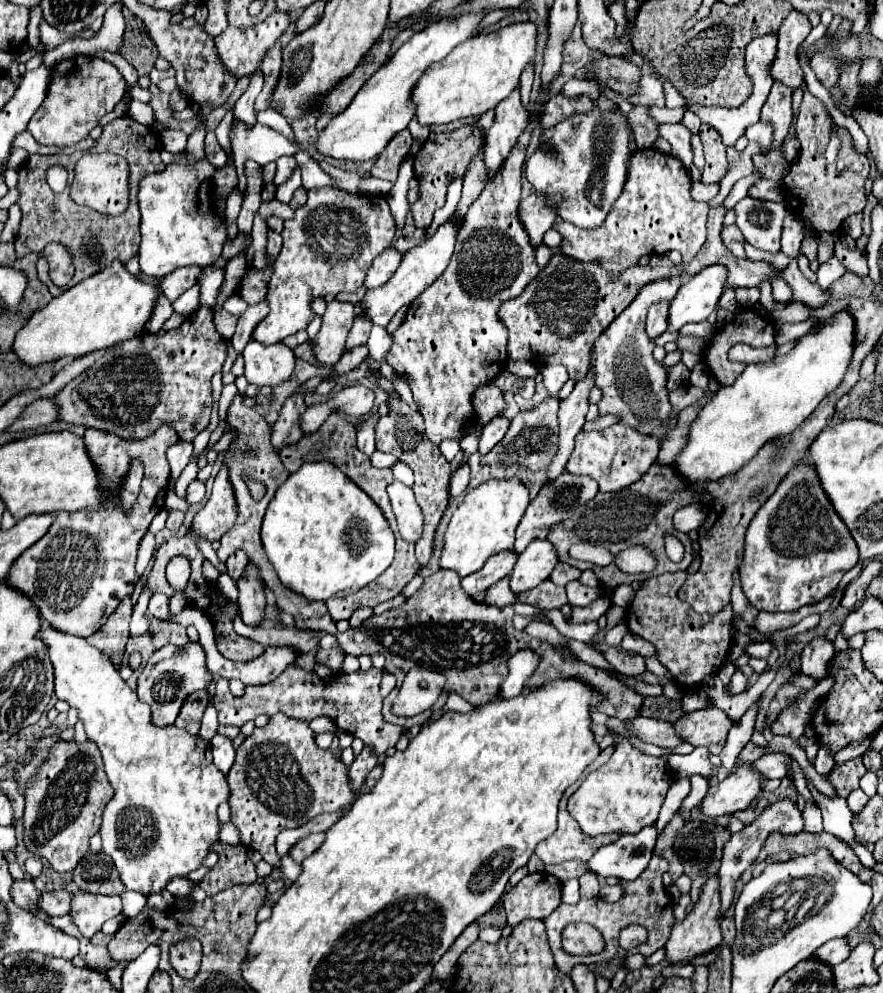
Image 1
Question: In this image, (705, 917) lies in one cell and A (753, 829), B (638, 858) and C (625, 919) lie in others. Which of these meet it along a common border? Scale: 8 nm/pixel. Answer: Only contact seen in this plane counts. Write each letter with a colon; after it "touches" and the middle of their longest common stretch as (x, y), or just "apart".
A: touches (720, 893)
B: apart
C: touches (668, 938)

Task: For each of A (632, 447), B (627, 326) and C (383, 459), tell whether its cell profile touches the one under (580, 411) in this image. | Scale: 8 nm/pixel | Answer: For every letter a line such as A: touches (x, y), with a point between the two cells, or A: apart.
A: touches (573, 449)
B: touches (594, 372)
C: apart

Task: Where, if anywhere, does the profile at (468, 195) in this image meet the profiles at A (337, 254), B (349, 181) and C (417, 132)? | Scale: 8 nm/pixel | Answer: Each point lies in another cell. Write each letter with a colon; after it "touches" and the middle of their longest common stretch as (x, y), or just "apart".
A: apart
B: apart
C: apart

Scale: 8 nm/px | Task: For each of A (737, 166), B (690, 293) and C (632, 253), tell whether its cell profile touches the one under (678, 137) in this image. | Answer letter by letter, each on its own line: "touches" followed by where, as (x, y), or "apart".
A: apart
B: apart
C: touches (679, 158)

